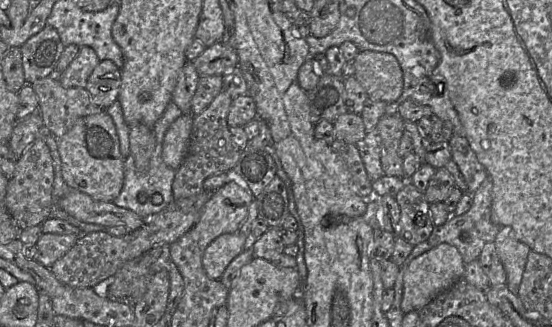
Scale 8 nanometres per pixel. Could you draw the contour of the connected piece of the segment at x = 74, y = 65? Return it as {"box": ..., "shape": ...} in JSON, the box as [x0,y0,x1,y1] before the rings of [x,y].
{"box":[55,46,100,88],"shape":[[[88,46],[79,48],[79,52],[69,66],[60,74],[55,74],[65,88],[86,88],[87,80],[100,60],[96,52]]]}

